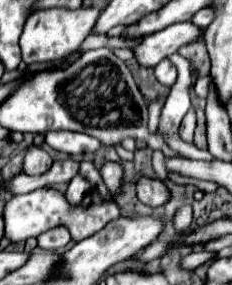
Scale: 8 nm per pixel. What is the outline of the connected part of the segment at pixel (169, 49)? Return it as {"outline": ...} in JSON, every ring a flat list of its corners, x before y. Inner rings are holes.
{"outline":[[183,21,183,23,175,23,165,27,159,33,153,33,149,37,145,37,135,49,135,61,141,67,153,69,157,63,161,63,165,57,173,55,179,51,181,45,195,41,201,35,201,29,197,25,193,25,191,21]]}

